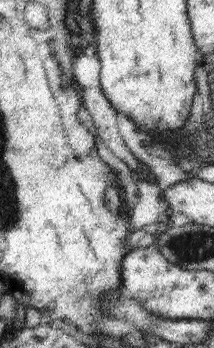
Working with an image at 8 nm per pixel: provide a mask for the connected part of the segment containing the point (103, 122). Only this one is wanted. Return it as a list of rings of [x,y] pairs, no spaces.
[[[75,83],[75,86],[79,88],[78,94],[82,105],[93,119],[97,137],[101,137],[109,151],[136,173],[140,160],[133,155],[133,152],[126,146],[123,136],[119,134],[117,111],[114,105],[99,88],[81,88],[78,83]]]

